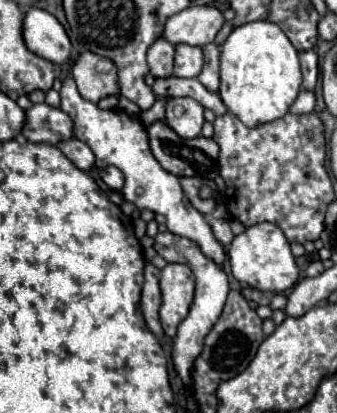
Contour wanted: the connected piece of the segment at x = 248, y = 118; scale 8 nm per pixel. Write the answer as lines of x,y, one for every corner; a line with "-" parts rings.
257,20
235,28
221,46
221,90
227,110
245,126
261,126
283,118
301,88
299,52
283,30
267,20

